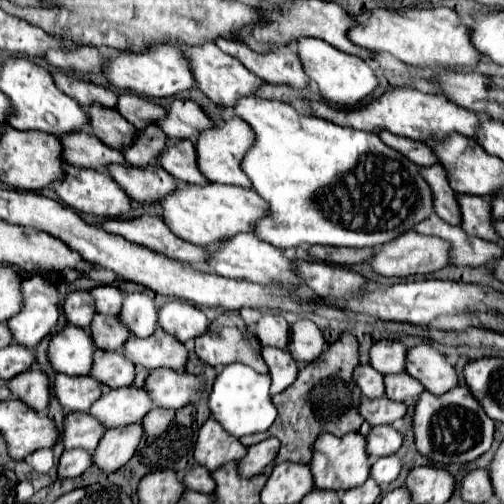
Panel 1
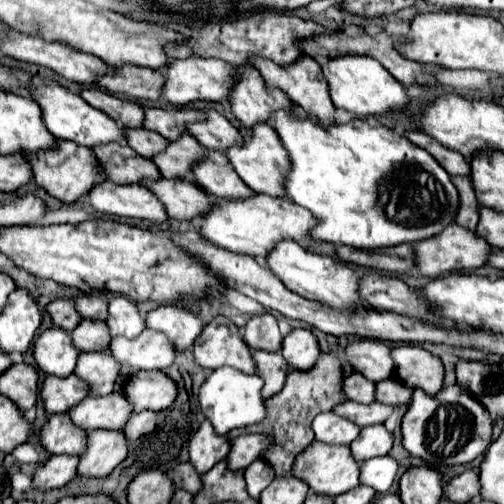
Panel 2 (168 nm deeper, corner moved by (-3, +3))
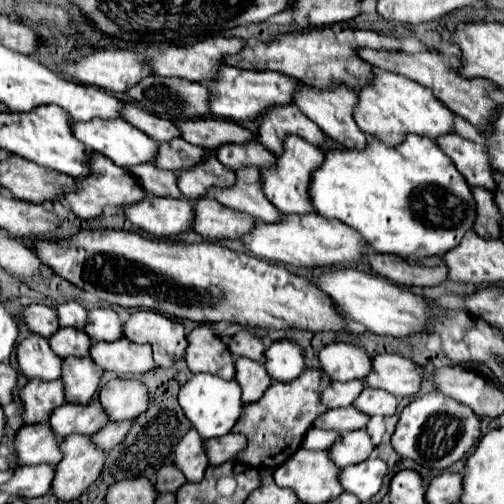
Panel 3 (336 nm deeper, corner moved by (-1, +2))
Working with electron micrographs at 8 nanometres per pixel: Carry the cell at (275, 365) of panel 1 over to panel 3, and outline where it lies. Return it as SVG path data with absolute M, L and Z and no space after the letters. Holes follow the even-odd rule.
M239 357L235 361L235 381L241 383L241 397L245 405L257 401L271 385L271 377L265 373L263 363L245 357Z

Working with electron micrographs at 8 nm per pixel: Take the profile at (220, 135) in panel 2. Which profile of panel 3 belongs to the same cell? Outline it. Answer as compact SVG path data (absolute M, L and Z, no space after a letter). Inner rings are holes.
M245 143L245 145L221 145L217 149L217 157L219 161L231 169L237 171L241 169L241 165L253 165L253 167L261 167L261 165L273 165L273 153L269 153L261 143Z

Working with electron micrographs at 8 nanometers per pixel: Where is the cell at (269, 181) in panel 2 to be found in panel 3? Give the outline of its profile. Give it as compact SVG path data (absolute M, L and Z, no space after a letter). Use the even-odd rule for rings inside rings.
M289 135L283 147L285 151L281 157L277 157L277 167L261 169L265 195L281 213L315 213L313 205L309 205L309 177L313 175L313 169L325 161L323 151L297 135Z

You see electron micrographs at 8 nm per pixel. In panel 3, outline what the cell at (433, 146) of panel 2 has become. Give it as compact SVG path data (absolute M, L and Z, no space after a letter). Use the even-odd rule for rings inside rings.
M445 135L437 141L437 145L443 149L445 155L453 159L455 167L471 187L483 187L495 191L493 167L485 145L467 141L459 135Z

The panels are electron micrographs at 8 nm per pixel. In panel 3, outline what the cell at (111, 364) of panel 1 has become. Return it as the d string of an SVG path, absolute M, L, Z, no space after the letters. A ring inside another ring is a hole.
M89 357L63 359L61 381L65 385L65 399L69 403L79 403L79 405L93 401L99 389L99 377L101 371L93 361L89 361Z

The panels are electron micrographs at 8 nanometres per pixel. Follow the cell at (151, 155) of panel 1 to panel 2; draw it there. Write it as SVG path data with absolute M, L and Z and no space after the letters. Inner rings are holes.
M185 132L185 136L179 136L179 140L169 142L167 148L151 160L159 168L159 174L163 178L173 178L173 176L185 176L191 164L199 158L203 158L203 148L191 134Z

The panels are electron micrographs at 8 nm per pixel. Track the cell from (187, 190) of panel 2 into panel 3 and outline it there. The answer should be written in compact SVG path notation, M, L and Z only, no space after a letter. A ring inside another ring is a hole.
M209 197L195 201L193 211L195 211L193 227L207 241L241 239L241 233L249 233L249 229L253 229L253 221L255 221L255 217L229 209Z

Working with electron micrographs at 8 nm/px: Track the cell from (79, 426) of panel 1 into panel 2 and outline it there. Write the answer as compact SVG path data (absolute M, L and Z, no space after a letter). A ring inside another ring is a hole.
M53 414L41 430L41 444L49 454L81 456L87 448L87 432L75 428L69 414Z

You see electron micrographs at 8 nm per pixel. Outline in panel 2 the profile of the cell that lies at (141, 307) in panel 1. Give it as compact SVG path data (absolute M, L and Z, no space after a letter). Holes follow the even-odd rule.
M115 296L109 302L107 326L111 330L111 336L135 338L145 330L145 318L139 312L137 304L131 302L127 296Z

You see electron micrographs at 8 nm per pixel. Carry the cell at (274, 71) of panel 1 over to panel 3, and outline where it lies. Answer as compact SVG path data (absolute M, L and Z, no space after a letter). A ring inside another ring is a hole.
M305 85L305 89L301 89L295 97L295 105L299 109L303 109L303 113L307 113L307 117L311 117L311 121L317 123L325 133L329 133L329 137L333 141L337 141L339 145L343 145L347 149L363 149L367 145L365 133L353 121L353 109L357 107L357 93L353 89L341 85L337 89L319 89L317 91L317 89Z

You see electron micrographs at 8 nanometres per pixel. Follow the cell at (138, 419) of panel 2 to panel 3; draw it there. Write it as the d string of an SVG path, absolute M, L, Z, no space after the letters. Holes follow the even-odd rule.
M117 421L117 423L109 423L105 425L105 429L99 429L91 441L95 441L97 447L101 447L101 451L111 451L117 443L121 443L125 439L125 435L129 433L131 421Z

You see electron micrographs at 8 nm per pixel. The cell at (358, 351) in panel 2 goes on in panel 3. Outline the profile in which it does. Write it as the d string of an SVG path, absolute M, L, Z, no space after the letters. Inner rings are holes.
M329 343L319 351L321 371L333 381L363 379L371 371L369 355L351 343Z

